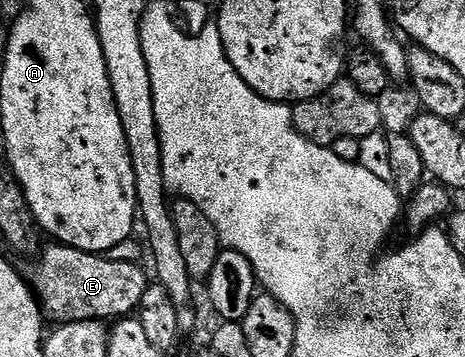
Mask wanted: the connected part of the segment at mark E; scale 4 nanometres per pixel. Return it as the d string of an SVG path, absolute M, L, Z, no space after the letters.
M51 244L45 250L34 259L29 285L42 313L50 321L52 318L52 323L118 320L138 311L149 285L139 262L123 262L120 258L90 254L62 244Z

